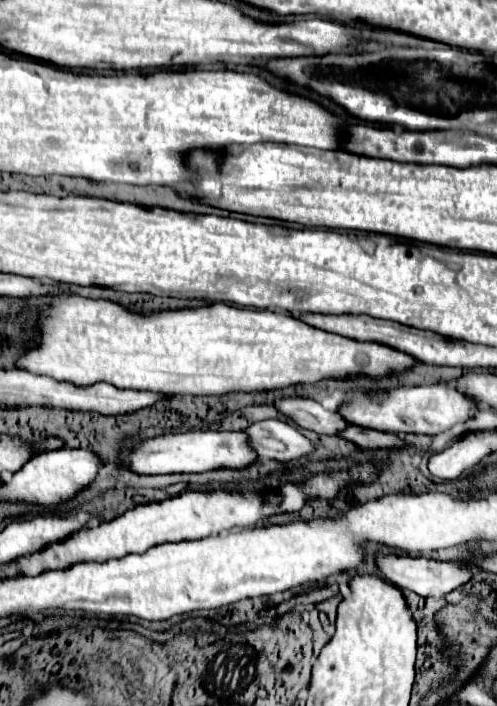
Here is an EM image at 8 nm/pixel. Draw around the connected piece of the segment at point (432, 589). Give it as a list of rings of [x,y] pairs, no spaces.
[[[374,555],[376,567],[390,583],[394,583],[400,589],[410,589],[422,597],[430,593],[450,593],[452,589],[468,583],[474,575],[474,571],[468,571],[468,561],[436,561],[428,557],[396,557],[396,555]]]

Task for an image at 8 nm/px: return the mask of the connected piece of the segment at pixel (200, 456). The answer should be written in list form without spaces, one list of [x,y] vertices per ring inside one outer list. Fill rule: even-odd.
[[[188,431],[188,433],[170,433],[170,435],[162,435],[162,437],[154,437],[148,441],[142,441],[140,447],[132,453],[130,457],[130,471],[134,473],[146,473],[146,475],[154,475],[154,473],[206,473],[206,471],[214,471],[214,469],[246,469],[250,465],[254,465],[258,461],[256,451],[248,445],[248,435],[244,431]]]

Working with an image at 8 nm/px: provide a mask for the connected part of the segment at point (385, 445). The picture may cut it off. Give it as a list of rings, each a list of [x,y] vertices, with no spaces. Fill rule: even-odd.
[[[350,425],[346,431],[340,433],[340,437],[356,443],[362,449],[402,449],[406,447],[406,441],[394,433],[364,429],[358,425]]]

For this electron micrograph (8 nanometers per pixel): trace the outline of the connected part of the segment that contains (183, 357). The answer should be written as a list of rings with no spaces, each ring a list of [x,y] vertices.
[[[66,297],[56,299],[44,319],[40,319],[40,347],[26,351],[16,369],[46,375],[78,387],[94,383],[110,383],[118,389],[162,391],[166,395],[228,395],[274,391],[300,383],[318,383],[324,379],[382,379],[412,369],[418,361],[402,351],[384,347],[382,343],[360,343],[316,327],[310,327],[290,313],[270,313],[256,309],[238,309],[226,303],[202,307],[186,307],[176,311],[154,311],[152,315],[136,315],[110,299]]]

